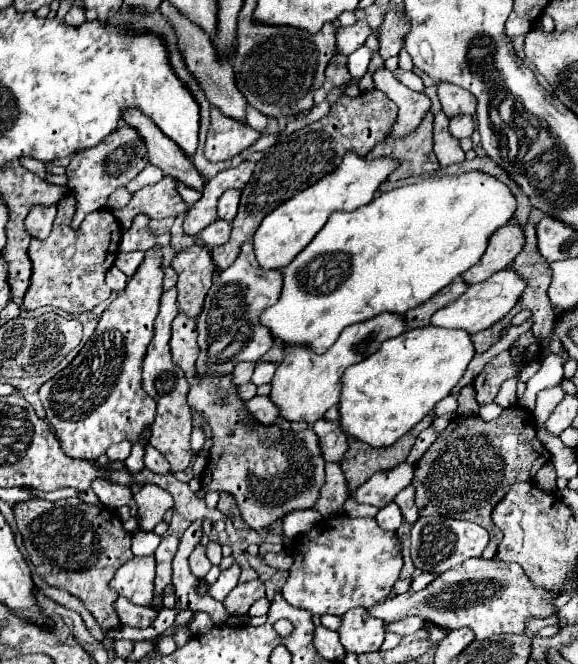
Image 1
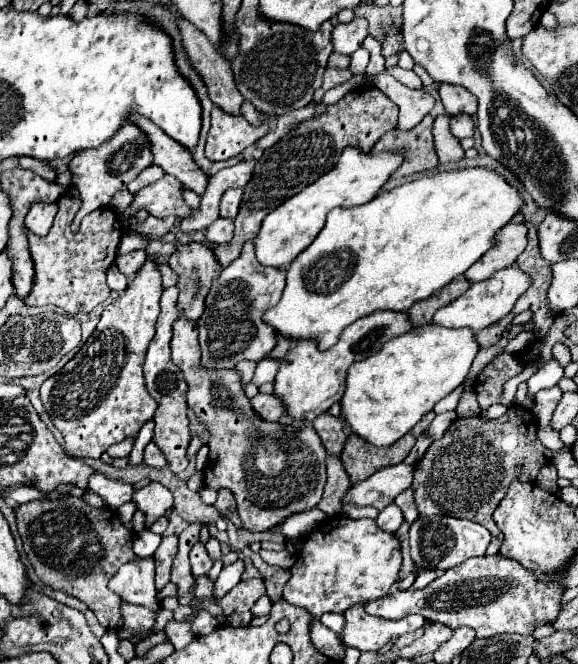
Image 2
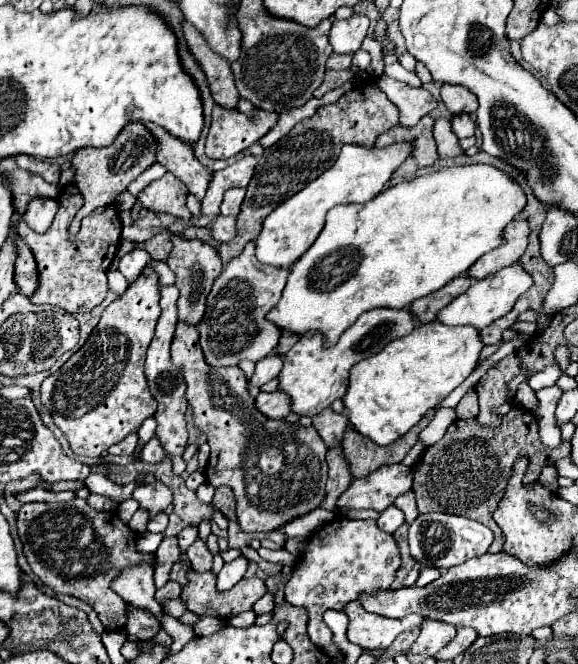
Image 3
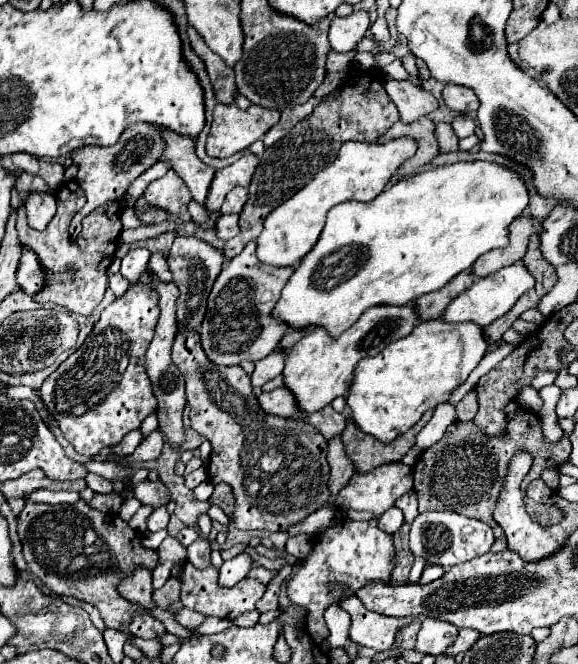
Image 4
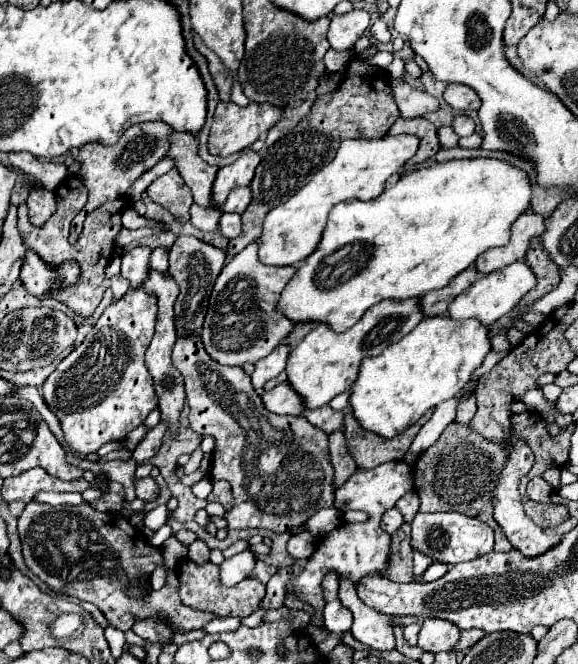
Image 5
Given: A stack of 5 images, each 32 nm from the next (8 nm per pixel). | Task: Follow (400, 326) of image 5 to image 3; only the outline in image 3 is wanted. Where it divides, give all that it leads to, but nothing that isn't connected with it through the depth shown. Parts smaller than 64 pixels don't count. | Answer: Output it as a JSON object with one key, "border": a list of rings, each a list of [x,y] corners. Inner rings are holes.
{"border":[[[374,308],[372,312],[364,312],[364,316],[360,316],[360,320],[356,320],[356,324],[352,324],[352,328],[348,328],[348,332],[344,332],[334,346],[326,348],[320,332],[302,336],[284,356],[278,388],[290,396],[292,410],[296,414],[314,416],[316,412],[322,412],[322,408],[330,406],[336,398],[346,394],[350,370],[358,360],[378,354],[388,342],[412,332],[414,326],[416,320],[412,320],[412,312],[408,312],[408,308]]]}

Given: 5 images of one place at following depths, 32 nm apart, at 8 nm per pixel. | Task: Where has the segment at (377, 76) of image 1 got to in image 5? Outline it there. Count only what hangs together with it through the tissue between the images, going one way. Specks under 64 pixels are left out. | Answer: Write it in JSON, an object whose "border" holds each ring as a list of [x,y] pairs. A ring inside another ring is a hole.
{"border":[[[406,82],[392,86],[392,92],[396,98],[398,110],[404,118],[416,118],[416,116],[422,116],[426,112],[438,110],[438,100],[434,96],[430,96],[428,92],[414,90],[414,88],[406,86]]]}

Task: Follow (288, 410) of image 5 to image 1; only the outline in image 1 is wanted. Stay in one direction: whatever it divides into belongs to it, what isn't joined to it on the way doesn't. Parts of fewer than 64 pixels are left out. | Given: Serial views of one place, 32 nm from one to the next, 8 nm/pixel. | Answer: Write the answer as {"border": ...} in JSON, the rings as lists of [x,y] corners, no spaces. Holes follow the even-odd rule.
{"border":[[[254,396],[248,402],[248,410],[250,410],[252,418],[256,422],[262,422],[262,424],[274,424],[280,418],[280,410],[270,400],[270,396]]]}

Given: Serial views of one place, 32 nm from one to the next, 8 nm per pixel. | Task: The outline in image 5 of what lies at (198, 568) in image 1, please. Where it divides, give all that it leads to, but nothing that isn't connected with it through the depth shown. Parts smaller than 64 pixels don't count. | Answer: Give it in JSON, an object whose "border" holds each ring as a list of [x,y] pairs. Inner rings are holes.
{"border":[[[196,540],[188,546],[188,558],[196,560],[198,564],[204,564],[204,560],[210,558],[210,548],[206,546],[204,540]]]}

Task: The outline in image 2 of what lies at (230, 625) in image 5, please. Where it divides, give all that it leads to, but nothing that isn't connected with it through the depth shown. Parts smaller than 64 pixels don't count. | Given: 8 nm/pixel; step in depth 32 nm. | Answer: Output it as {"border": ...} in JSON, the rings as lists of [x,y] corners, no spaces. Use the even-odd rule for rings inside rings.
{"border":[[[208,612],[196,614],[196,618],[194,618],[194,622],[192,622],[192,632],[194,632],[196,636],[200,636],[200,634],[210,634],[210,632],[216,630],[216,628],[218,628],[218,620],[216,620],[212,614],[208,614]]]}

